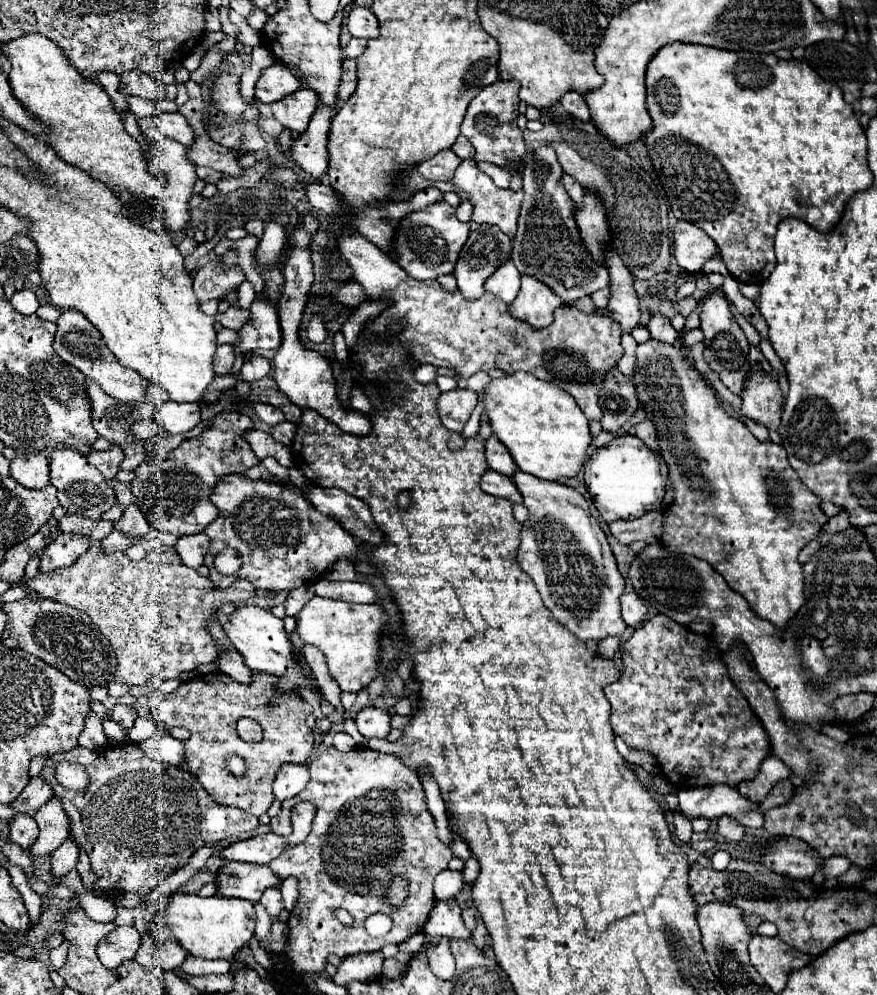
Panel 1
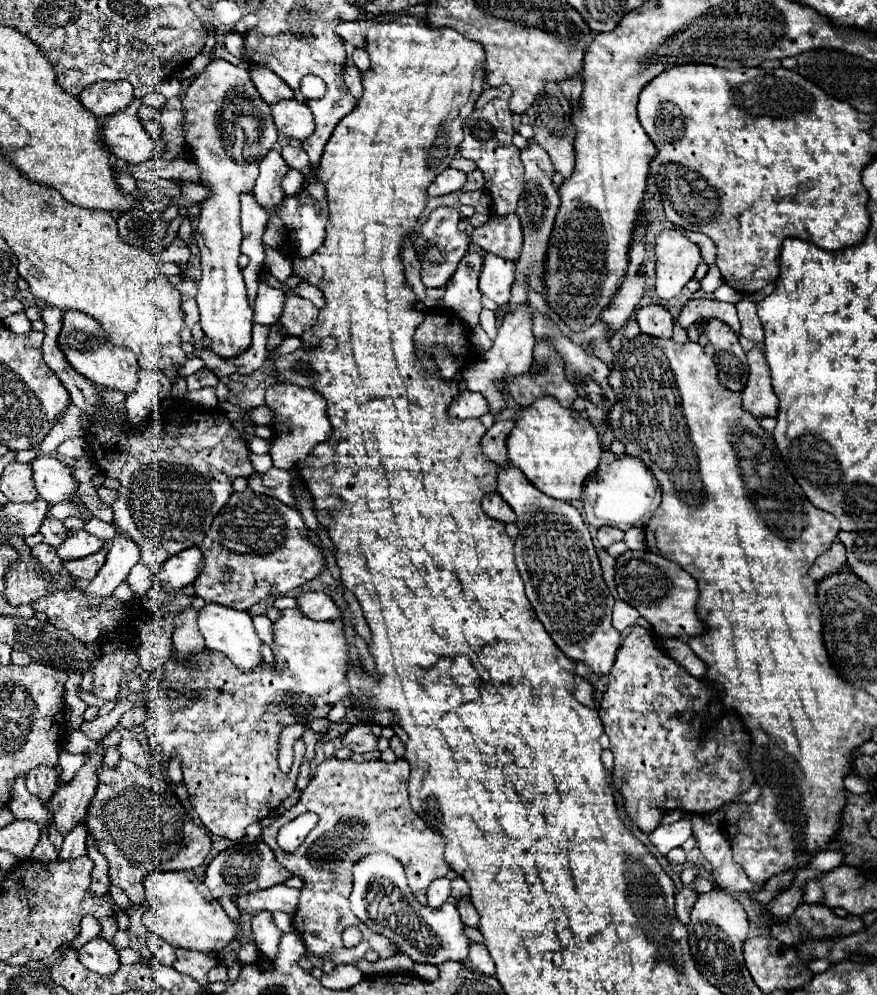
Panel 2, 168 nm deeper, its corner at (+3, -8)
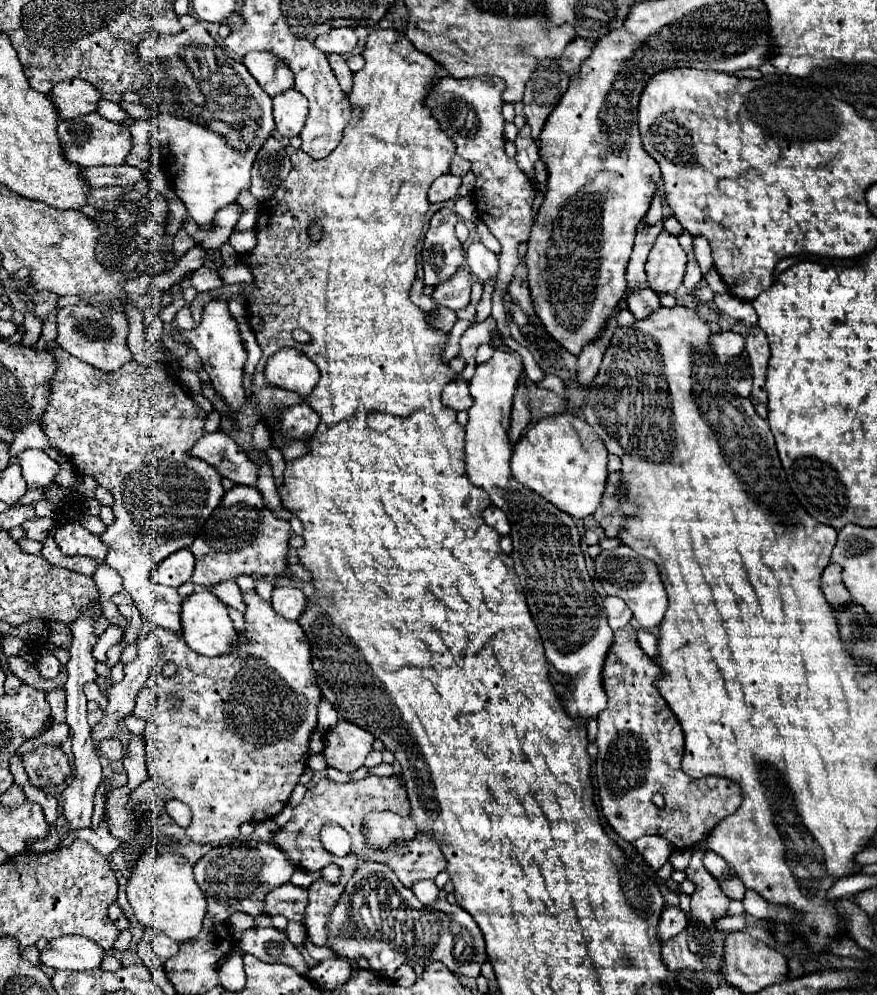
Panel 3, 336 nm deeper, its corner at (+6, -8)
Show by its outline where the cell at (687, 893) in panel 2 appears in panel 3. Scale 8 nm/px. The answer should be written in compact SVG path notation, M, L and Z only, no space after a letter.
M669 906L669 908L665 908L665 912L661 916L661 922L659 922L657 932L659 932L659 938L663 942L667 942L669 938L673 938L681 930L685 930L685 926L687 926L685 912L681 908L677 908L677 906Z

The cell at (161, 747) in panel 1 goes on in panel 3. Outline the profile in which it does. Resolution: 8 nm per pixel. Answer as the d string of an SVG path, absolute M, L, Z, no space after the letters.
M111 738L99 744L99 750L103 756L107 756L109 760L121 760L123 758L123 744L119 738Z

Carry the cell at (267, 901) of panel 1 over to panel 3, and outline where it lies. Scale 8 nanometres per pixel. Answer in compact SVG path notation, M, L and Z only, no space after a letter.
M249 928L243 932L243 938L239 942L241 950L245 954L253 954L263 962L281 962L297 968L299 974L307 976L309 966L305 964L299 950L289 942L287 934L277 928Z

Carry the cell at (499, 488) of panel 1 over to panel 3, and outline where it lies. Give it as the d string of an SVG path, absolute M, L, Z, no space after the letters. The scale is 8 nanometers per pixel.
M489 506L485 512L483 512L483 520L493 526L501 536L509 534L509 520L505 518L505 512L503 510L497 510L495 506Z

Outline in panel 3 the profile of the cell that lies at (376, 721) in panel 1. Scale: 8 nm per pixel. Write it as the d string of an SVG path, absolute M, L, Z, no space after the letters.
M341 720L333 730L325 734L323 756L329 766L343 772L353 772L363 766L367 754L373 748L373 740L375 738L371 732Z

